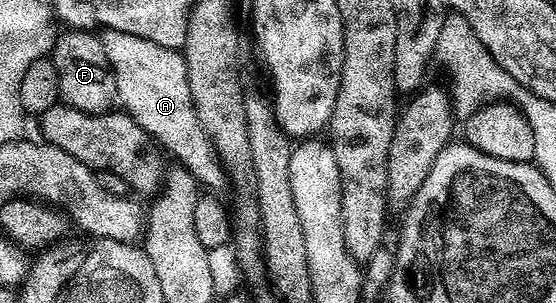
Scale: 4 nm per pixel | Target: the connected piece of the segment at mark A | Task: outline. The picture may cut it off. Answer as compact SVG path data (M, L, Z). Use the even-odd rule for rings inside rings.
M112 28L102 33L101 39L105 58L109 58L115 75L115 95L122 111L132 116L137 126L145 129L156 145L173 152L204 189L219 190L215 188L225 184L225 173L219 163L219 155L197 118L182 51L157 46L157 42Z

